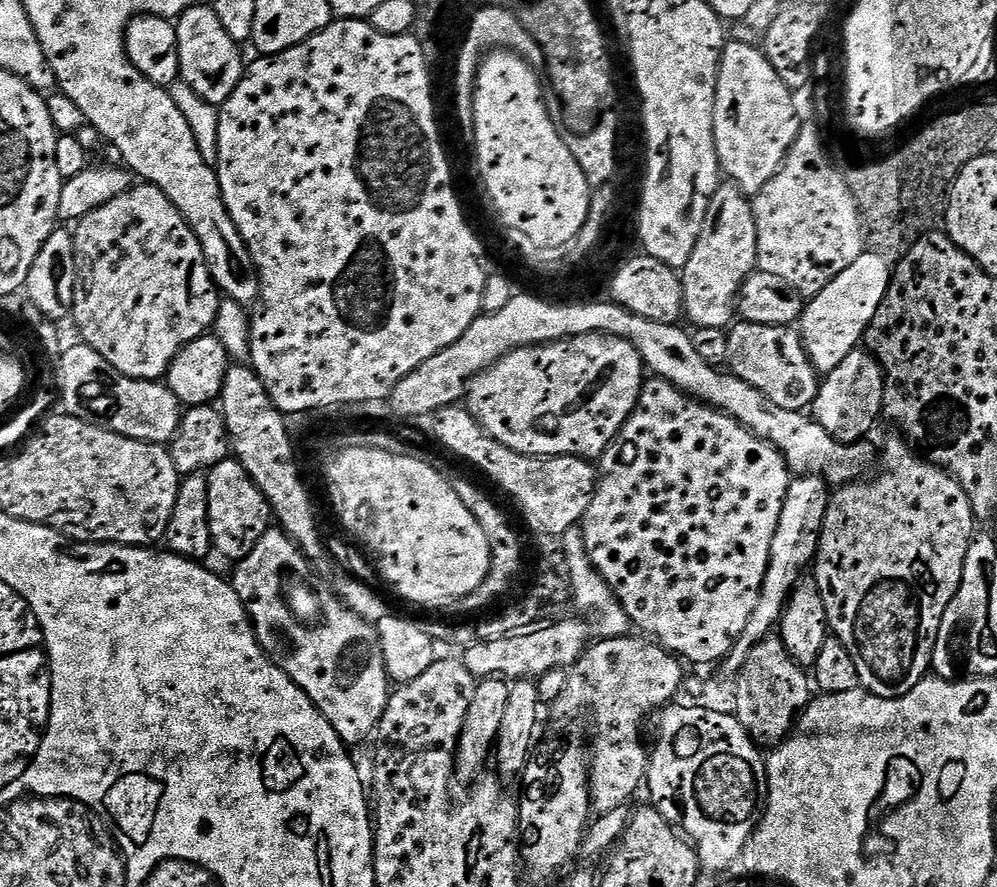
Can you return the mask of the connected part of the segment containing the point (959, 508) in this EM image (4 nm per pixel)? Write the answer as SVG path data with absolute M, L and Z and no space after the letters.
M897 438L897 440L890 441L885 448L882 448L883 459L884 456L888 459L888 472L882 473L877 480L864 478L857 483L837 487L831 493L814 561L814 572L816 568L814 579L822 594L822 602L826 602L826 618L831 635L840 640L842 646L846 646L846 650L850 650L850 658L854 658L854 666L858 666L860 687L865 692L873 692L874 695L882 698L905 696L907 692L914 690L914 686L918 686L920 680L929 675L932 666L932 651L936 645L938 630L942 626L942 614L946 614L946 606L950 606L950 602L962 582L966 550L970 550L972 537L978 527L978 521L972 515L970 498L966 494L966 490L960 487L956 477L949 474L946 469L939 468L937 464L928 463L927 459L921 458L919 455L912 456L911 451L913 452L913 449L903 439Z

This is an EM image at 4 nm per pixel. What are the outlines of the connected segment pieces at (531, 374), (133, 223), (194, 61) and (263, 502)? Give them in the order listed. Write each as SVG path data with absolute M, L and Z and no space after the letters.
M592 332L588 336L570 336L566 340L553 340L547 344L531 344L529 348L515 348L513 352L505 354L500 361L492 364L485 372L480 372L468 384L466 393L466 407L468 413L480 423L487 436L492 436L502 446L509 448L511 452L517 452L523 456L583 456L585 458L599 458L615 436L620 433L622 426L630 418L634 406L640 401L640 391L644 389L646 369L638 350L628 340L617 336L606 336L602 332Z
M137 183L120 197L106 202L101 208L94 209L93 212L82 217L74 228L74 262L76 263L76 289L72 303L71 323L76 323L76 328L80 331L79 339L89 344L94 350L98 350L98 354L102 354L102 358L110 362L113 370L122 373L123 376L129 376L135 380L163 381L176 355L187 344L205 335L215 325L222 296L212 280L211 272L208 271L208 263L204 261L200 239L196 237L194 230L186 222L186 218L182 218L174 202L170 202L170 198L166 198L166 194L162 194L162 190L158 190L154 184Z
M201 2L186 10L175 21L178 34L178 62L180 80L206 102L221 105L234 94L238 82L246 75L246 60L240 57L241 45L229 34L226 26L218 22L218 14L207 3Z
M229 458L218 462L218 466L209 468L207 473L208 493L210 494L210 534L212 547L221 552L229 562L246 558L254 546L258 546L258 538L270 530L274 517L268 499L258 490L258 486L246 474L240 461Z

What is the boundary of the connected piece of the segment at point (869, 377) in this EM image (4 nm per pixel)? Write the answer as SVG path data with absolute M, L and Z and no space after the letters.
M857 350L850 353L835 370L827 373L820 380L820 388L816 392L816 400L812 404L810 412L815 421L840 443L852 444L863 440L869 434L868 431L876 424L876 419L881 419L884 410L884 372L876 357L867 350Z

